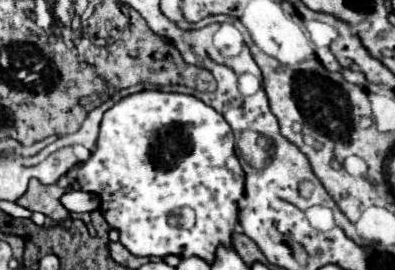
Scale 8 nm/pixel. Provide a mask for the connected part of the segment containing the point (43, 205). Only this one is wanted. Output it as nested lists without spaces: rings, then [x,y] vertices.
[[[30,180],[28,192],[16,204],[24,206],[32,212],[42,212],[56,222],[64,222],[70,216],[70,212],[60,204],[60,198],[62,198],[62,194],[66,194],[70,190],[72,190],[70,186],[64,186],[64,188],[58,184],[44,186],[38,180]]]

